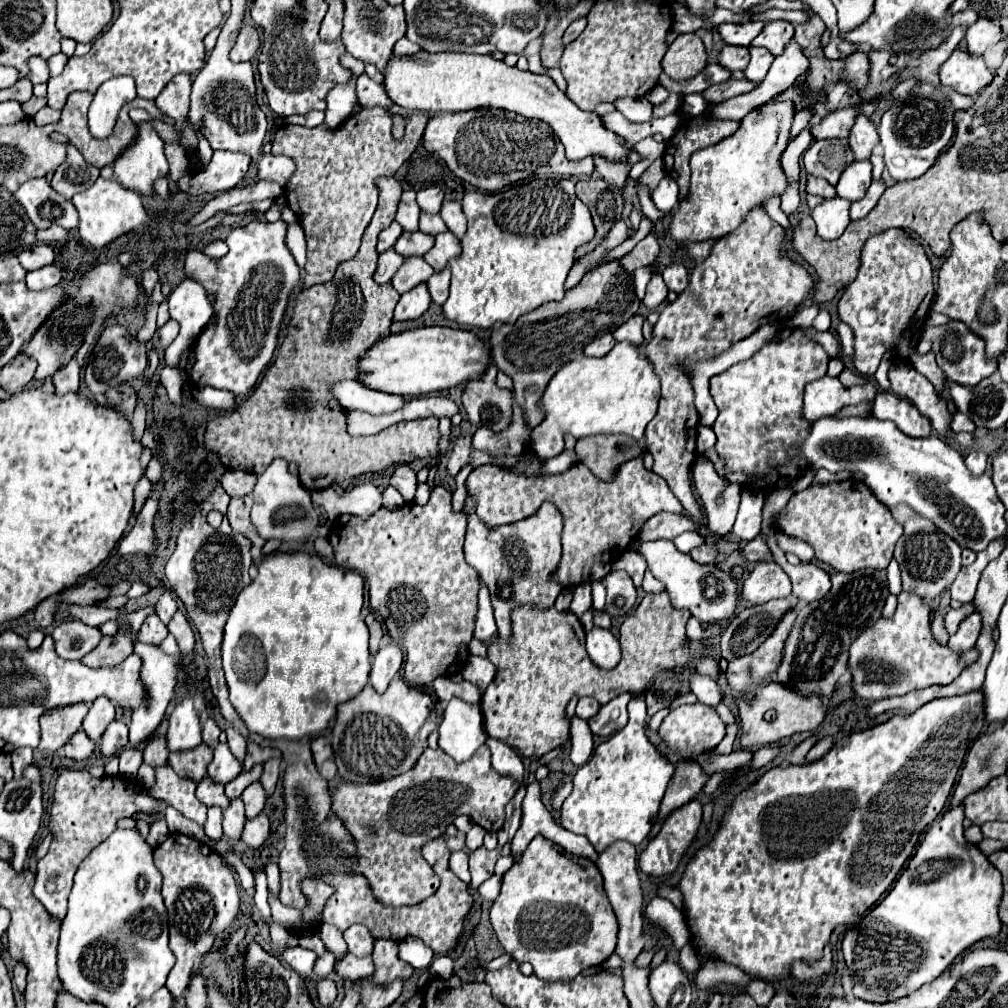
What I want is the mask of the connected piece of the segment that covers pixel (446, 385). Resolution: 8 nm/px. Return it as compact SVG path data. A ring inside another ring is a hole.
M422 327L388 335L376 341L358 359L358 381L374 391L394 393L402 397L418 397L444 391L476 379L490 363L490 347L474 333L448 327Z

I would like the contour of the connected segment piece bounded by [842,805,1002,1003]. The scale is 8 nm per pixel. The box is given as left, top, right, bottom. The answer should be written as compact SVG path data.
M960 805L932 823L892 891L844 933L842 953L854 977L854 997L868 1003L906 997L944 973L972 943L1000 933L1000 871L964 841L964 819Z

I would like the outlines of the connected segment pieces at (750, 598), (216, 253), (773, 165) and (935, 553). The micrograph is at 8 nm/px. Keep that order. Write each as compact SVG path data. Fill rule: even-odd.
M774 561L756 563L754 571L742 585L742 599L752 605L768 603L770 599L780 599L790 595L790 579Z
M214 241L214 243L210 243L210 245L204 247L204 253L206 253L208 257L212 257L212 259L220 259L220 257L224 257L226 251L228 251L228 247L226 247L224 241Z
M772 99L748 113L734 135L696 151L690 159L690 193L670 221L670 235L680 243L720 239L732 233L750 209L762 207L764 199L782 195L786 189L786 177L780 167L780 157L790 141L792 119L794 105L790 101L780 103Z
M892 507L892 517L904 527L904 535L898 539L894 549L894 559L902 571L902 589L912 591L922 599L934 599L942 595L946 587L952 585L956 573L960 571L960 545L956 545L950 535L944 535L930 519L916 515L910 507Z

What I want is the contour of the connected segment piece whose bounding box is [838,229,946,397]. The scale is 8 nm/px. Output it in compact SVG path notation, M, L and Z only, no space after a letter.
M890 229L890 231L884 231L880 235L870 237L866 241L864 249L862 249L862 267L858 271L858 277L846 287L846 291L842 293L842 297L838 301L838 317L840 317L840 321L848 323L852 327L852 331L854 331L854 367L856 367L856 371L860 375L864 375L864 377L872 377L888 349L896 349L900 353L906 347L906 353L902 357L906 357L906 361L918 373L926 375L928 381L932 381L938 397L944 397L946 377L940 371L940 367L936 365L932 351L926 353L926 355L914 355L912 349L916 349L918 339L914 339L914 345L900 345L902 337L904 337L904 331L908 331L910 327L914 327L914 329L924 327L924 321L926 321L928 311L932 307L932 301L934 301L932 269L930 269L930 261L926 257L926 253L924 253L924 247L918 245L914 239L910 239L906 235L906 231L902 231L902 229Z

